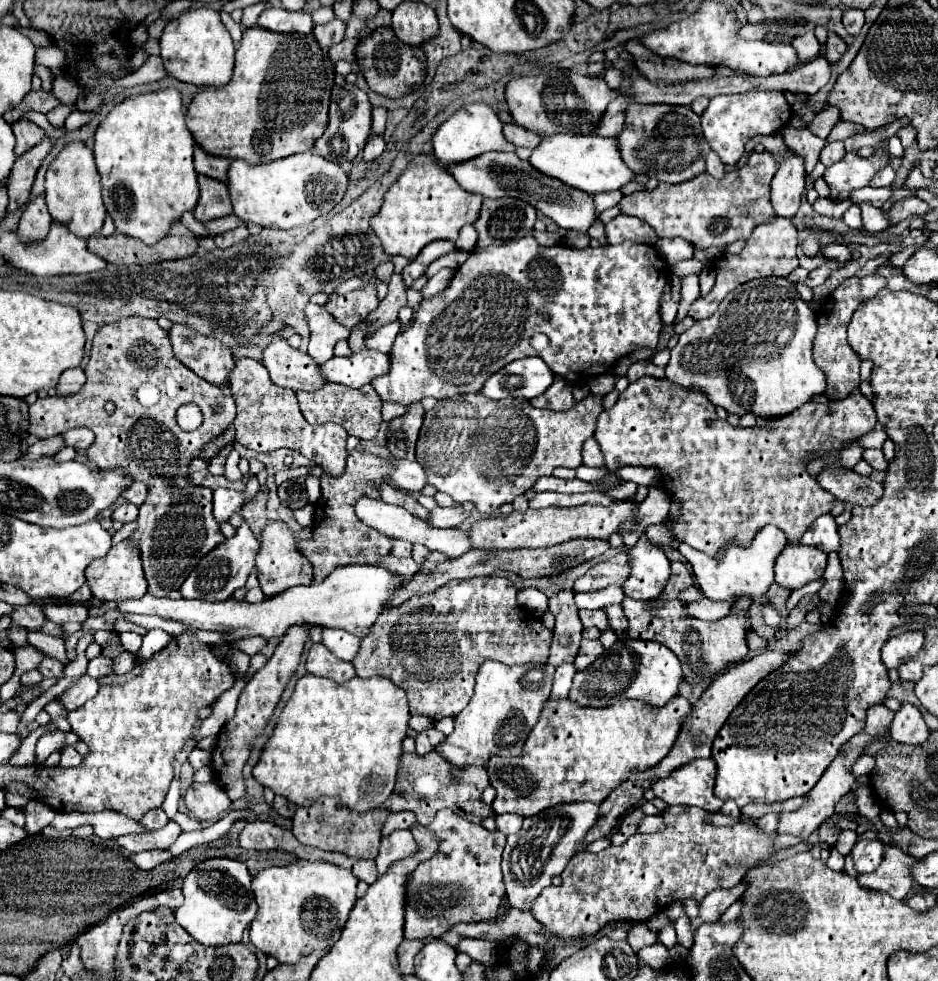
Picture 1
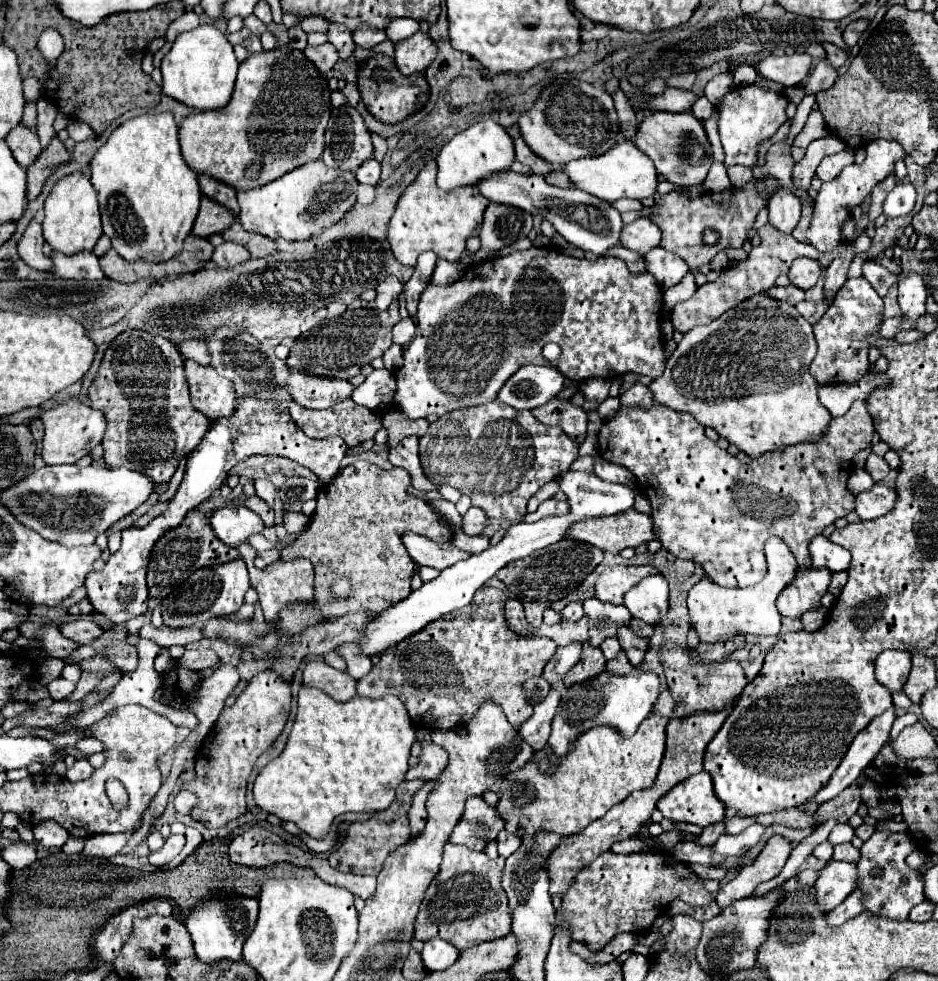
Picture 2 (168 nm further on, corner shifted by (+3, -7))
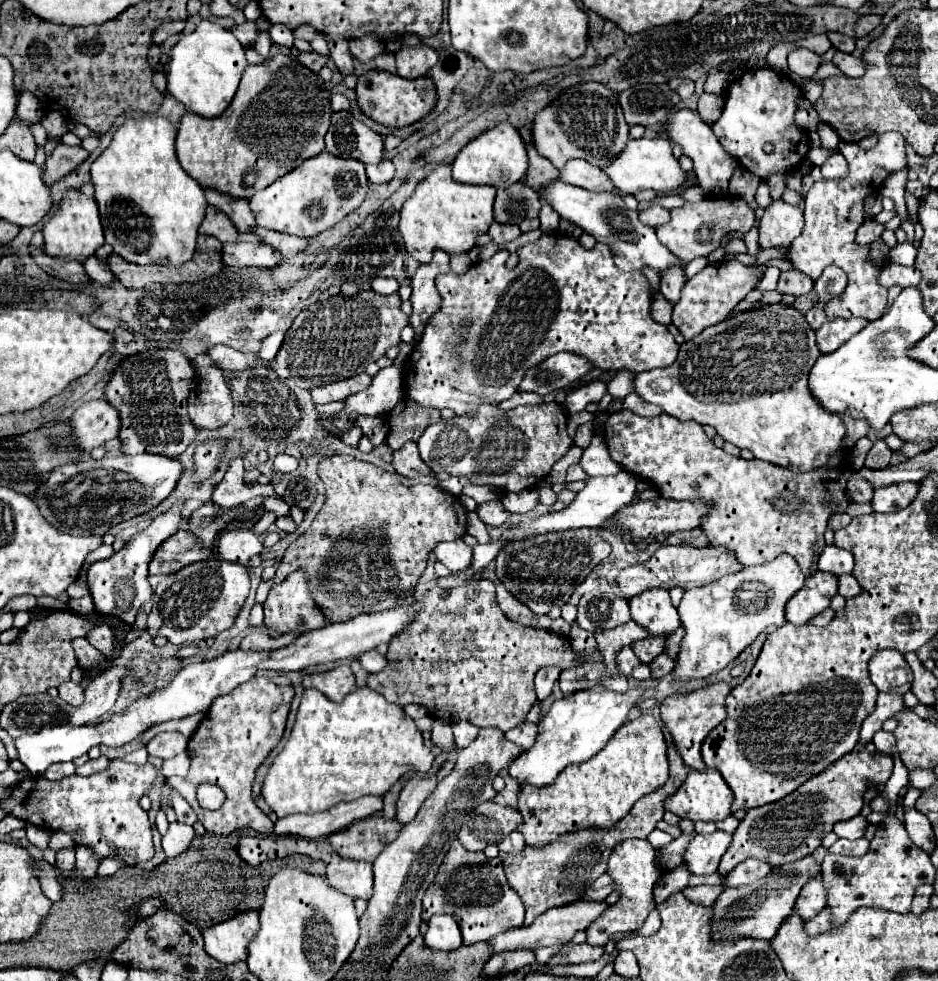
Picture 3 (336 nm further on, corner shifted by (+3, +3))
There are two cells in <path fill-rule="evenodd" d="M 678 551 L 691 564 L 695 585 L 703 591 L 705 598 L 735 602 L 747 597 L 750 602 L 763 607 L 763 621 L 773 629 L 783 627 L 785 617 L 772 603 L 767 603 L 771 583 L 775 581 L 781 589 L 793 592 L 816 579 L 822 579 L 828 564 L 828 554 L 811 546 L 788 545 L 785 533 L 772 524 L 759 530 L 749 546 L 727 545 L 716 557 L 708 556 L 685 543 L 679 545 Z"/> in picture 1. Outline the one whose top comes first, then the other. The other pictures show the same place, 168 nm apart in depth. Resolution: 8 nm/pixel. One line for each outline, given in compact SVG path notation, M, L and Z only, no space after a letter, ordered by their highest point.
M770 524L755 534L749 546L727 545L716 557L708 556L685 543L679 545L678 551L691 564L695 585L703 591L705 598L735 602L741 597L747 597L750 602L763 607L763 621L768 627L780 629L784 625L785 617L772 603L767 603L767 592L771 583L774 582L774 565L787 546L788 540L785 533L777 526Z
M788 545L774 565L774 581L793 592L804 585L822 579L828 564L828 554L805 545Z

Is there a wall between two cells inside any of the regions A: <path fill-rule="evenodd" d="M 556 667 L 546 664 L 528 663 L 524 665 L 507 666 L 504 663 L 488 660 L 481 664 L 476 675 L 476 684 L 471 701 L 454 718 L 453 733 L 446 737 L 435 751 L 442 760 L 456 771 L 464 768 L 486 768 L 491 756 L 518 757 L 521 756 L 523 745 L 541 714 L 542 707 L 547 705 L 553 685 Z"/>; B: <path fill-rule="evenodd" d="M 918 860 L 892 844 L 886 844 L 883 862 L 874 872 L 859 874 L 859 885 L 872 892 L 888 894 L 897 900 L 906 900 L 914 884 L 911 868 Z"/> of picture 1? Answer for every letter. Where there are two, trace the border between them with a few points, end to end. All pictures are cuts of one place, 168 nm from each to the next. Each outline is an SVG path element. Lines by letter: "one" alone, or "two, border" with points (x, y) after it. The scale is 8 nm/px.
A: one
B: one

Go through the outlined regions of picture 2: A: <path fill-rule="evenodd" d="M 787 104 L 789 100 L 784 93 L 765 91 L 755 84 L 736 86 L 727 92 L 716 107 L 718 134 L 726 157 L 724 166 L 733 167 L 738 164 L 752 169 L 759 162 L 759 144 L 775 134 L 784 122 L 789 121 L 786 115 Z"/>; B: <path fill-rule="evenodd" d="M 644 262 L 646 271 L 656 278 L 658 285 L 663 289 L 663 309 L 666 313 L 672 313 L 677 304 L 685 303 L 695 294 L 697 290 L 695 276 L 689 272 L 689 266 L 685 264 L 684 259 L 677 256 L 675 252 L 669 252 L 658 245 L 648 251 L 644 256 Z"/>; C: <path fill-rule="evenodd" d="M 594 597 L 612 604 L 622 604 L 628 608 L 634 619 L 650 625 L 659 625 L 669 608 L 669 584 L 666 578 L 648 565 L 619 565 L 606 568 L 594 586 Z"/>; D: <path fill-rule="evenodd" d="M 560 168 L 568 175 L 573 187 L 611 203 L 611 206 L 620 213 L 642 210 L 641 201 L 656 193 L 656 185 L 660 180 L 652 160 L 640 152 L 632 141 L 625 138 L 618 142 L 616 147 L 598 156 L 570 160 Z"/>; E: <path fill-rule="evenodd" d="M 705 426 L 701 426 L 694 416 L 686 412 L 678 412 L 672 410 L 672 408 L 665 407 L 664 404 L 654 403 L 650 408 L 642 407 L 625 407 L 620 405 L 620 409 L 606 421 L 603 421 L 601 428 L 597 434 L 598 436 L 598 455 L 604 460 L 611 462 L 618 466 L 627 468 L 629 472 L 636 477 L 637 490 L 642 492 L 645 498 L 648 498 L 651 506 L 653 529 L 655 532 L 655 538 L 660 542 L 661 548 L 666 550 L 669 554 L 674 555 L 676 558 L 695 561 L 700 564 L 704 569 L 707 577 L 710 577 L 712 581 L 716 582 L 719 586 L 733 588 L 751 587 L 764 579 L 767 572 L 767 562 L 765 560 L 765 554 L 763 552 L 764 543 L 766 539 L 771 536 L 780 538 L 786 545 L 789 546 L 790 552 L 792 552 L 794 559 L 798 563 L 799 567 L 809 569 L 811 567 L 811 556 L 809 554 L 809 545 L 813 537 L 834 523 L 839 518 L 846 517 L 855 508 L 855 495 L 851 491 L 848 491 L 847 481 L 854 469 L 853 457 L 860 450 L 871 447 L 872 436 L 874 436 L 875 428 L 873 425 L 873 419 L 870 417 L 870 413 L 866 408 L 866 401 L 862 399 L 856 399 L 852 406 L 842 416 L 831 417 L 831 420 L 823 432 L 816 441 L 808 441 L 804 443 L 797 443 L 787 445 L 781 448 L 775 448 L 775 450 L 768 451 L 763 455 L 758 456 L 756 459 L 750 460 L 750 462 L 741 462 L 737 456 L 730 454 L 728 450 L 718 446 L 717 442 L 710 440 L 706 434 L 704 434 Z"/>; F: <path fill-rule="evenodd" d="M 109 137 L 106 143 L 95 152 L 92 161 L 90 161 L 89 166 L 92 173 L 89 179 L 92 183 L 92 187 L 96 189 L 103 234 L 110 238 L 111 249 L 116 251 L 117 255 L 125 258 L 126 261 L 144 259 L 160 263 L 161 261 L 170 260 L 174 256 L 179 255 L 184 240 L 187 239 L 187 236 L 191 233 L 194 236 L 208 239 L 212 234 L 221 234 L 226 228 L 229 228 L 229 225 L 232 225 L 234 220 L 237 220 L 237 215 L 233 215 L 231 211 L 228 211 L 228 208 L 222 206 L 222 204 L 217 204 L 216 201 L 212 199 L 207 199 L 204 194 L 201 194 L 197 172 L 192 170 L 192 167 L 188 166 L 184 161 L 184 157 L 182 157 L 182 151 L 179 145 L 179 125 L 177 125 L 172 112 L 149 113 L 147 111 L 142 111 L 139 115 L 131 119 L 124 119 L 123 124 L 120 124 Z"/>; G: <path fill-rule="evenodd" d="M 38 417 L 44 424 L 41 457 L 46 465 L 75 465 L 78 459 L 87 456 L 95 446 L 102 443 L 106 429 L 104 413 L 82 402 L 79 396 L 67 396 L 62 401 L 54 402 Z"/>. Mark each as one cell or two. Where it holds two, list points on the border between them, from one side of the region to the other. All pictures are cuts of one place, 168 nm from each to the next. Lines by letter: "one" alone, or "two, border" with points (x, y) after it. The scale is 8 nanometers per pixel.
A: one
B: two, border (688, 270), (678, 283), (662, 288)
C: two, border (656, 573), (645, 575), (622, 597), (623, 602)
D: two, border (640, 201), (634, 198), (619, 198), (610, 202)
E: one
F: two, border (201, 194), (199, 207), (191, 227), (192, 232)
G: one

